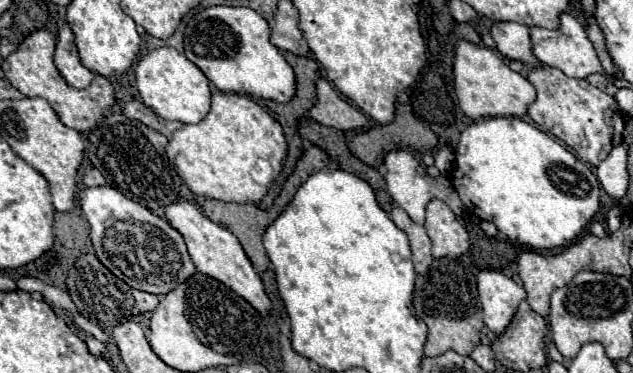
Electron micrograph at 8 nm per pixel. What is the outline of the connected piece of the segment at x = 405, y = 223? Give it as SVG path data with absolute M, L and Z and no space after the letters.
M393 208L393 212L389 216L409 236L411 250L413 250L413 264L415 264L417 274L427 272L427 268L433 262L433 256L431 256L431 238L427 236L425 226L415 224L403 208Z

